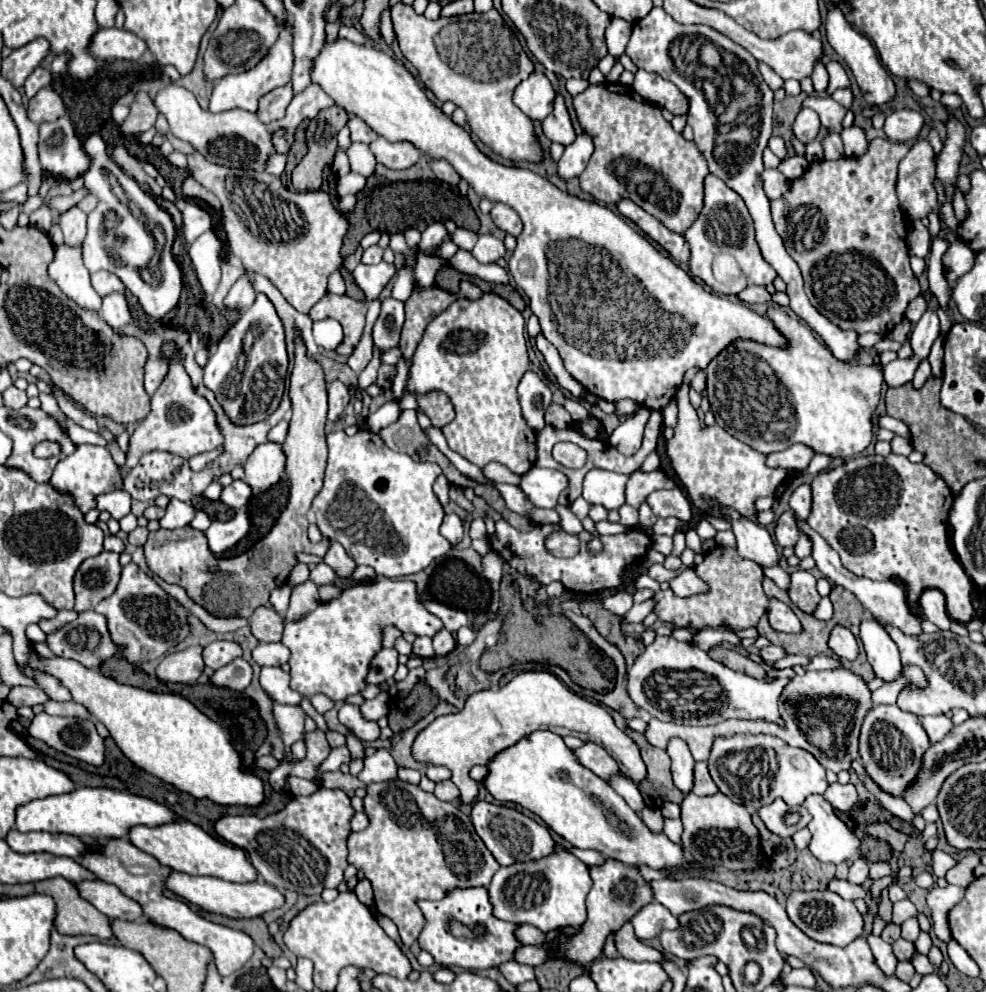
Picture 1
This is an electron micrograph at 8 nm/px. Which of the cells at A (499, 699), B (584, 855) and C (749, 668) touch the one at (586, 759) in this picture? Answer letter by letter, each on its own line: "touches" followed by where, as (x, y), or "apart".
A: touches (607, 752)
B: apart
C: apart

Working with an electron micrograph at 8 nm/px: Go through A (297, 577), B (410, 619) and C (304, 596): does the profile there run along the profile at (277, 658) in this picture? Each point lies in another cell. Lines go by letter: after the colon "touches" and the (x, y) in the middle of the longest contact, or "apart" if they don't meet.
A: apart
B: touches (288, 649)
C: apart

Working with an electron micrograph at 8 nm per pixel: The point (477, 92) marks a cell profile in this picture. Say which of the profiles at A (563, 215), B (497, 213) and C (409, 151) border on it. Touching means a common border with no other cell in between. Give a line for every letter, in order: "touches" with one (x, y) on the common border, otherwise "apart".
A: touches (421, 84)
B: apart
C: apart

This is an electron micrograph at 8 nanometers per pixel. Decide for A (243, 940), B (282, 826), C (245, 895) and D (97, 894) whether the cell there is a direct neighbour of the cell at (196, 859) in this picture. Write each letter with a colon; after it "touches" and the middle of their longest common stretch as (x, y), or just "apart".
A: touches (149, 854)
B: touches (243, 850)
C: touches (214, 876)
D: apart

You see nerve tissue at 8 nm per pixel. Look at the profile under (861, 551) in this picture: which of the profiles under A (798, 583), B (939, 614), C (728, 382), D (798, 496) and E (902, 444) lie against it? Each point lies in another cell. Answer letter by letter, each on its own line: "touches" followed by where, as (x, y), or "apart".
A: apart
B: touches (943, 596)
C: touches (853, 456)
D: touches (811, 502)
E: touches (899, 454)

